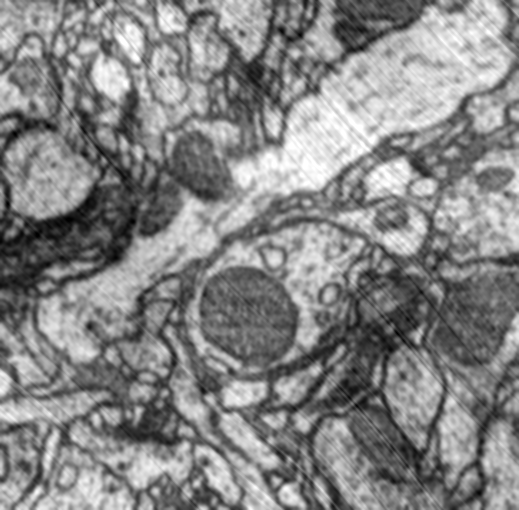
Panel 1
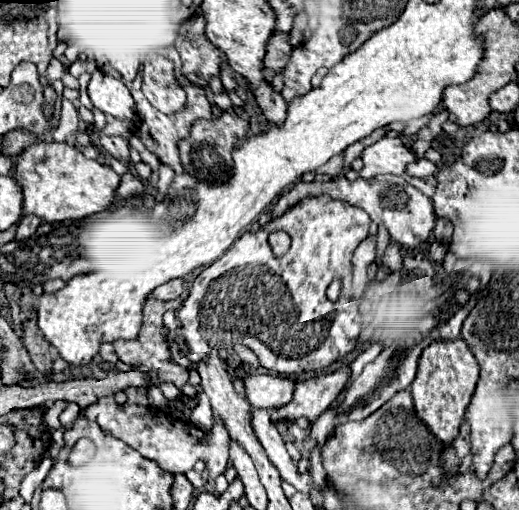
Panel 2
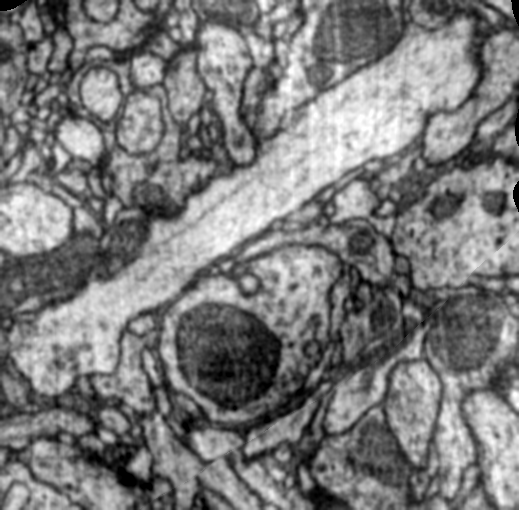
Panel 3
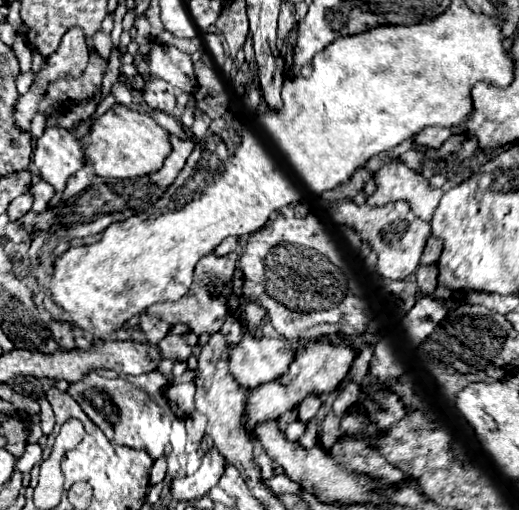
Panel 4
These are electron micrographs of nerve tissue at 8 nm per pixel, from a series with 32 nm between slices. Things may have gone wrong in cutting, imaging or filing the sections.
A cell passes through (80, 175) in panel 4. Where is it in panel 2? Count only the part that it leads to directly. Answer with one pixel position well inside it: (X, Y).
(29, 223)

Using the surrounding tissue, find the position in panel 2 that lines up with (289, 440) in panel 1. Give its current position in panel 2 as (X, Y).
(303, 449)

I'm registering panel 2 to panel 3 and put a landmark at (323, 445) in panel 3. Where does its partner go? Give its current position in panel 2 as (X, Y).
(339, 432)

